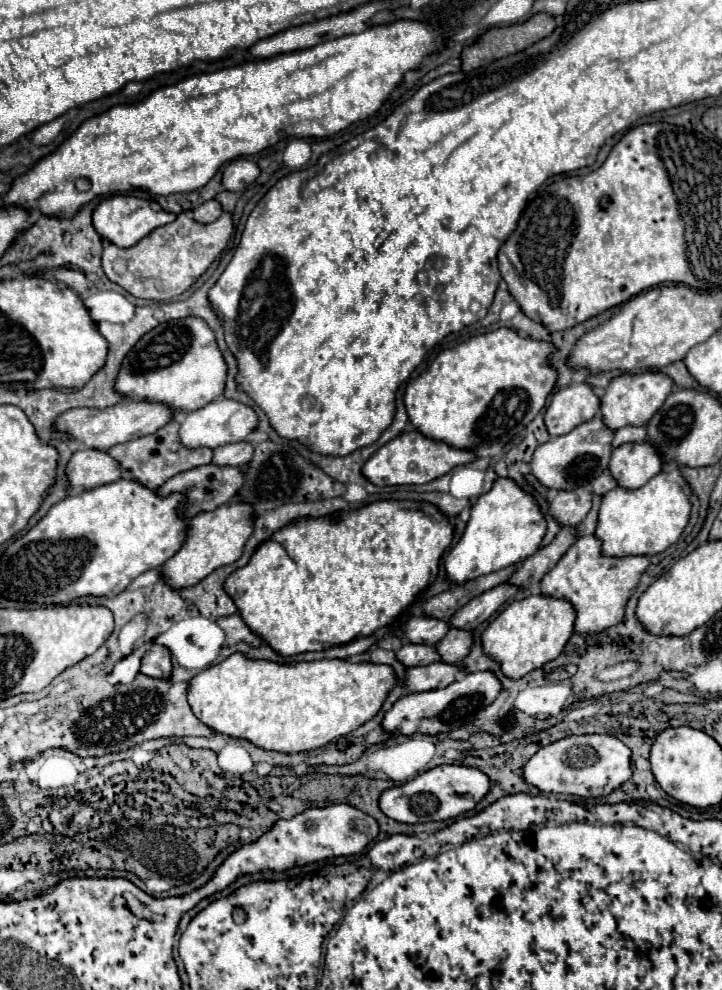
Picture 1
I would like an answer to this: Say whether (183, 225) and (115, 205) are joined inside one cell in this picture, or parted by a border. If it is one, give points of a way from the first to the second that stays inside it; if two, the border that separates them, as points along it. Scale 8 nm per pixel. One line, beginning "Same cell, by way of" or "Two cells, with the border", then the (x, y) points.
Two cells, with the border (140, 241), (144, 239), (144, 236), (150, 234), (152, 230), (174, 222), (177, 215)

